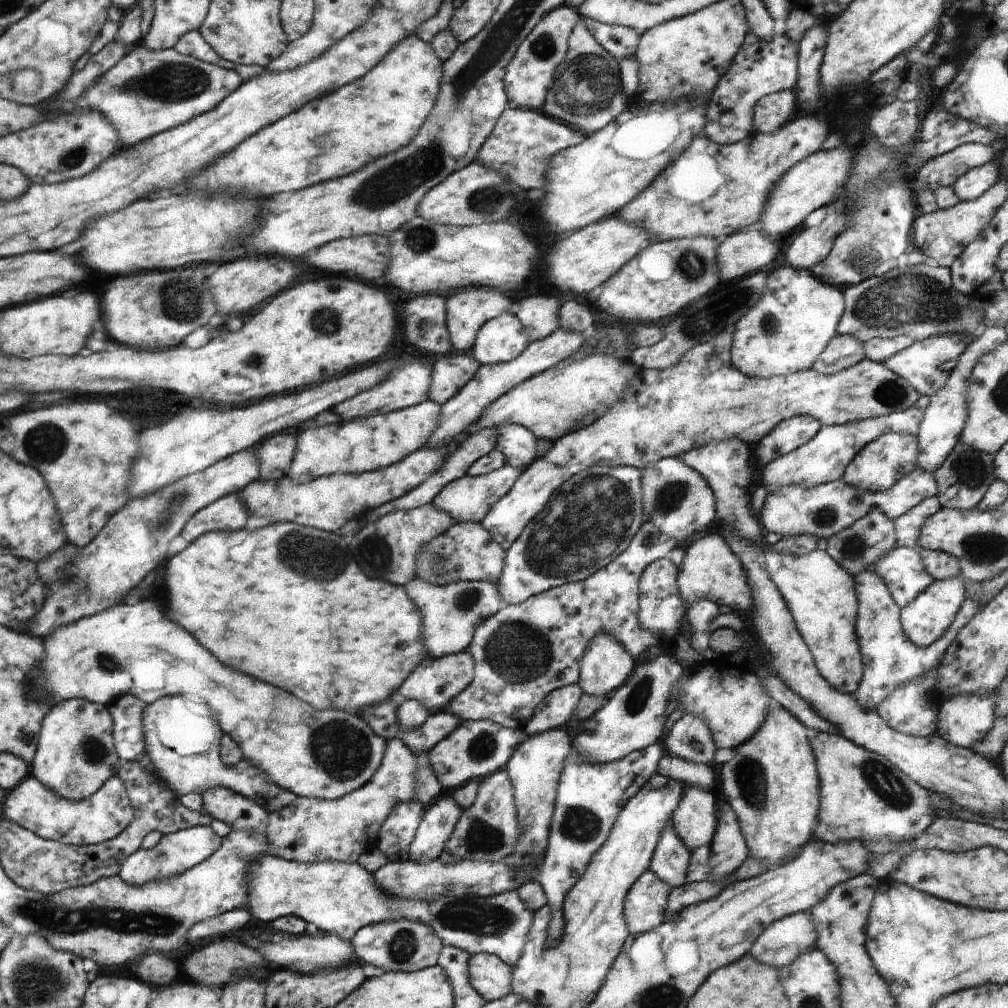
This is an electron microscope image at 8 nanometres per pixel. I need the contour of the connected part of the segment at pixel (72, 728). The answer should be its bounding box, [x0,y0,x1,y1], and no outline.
[33,699,122,799]

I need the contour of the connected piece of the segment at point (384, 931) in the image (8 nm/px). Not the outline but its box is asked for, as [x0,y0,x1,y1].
[350,918,444,972]

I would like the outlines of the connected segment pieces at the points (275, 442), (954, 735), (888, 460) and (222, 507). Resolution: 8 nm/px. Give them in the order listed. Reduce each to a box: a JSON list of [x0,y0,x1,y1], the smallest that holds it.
[[256,433,297,479],[936,691,997,748],[843,432,919,491],[182,493,248,543]]

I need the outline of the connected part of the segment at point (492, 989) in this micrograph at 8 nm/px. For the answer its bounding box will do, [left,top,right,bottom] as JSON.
[469,953,512,1001]

